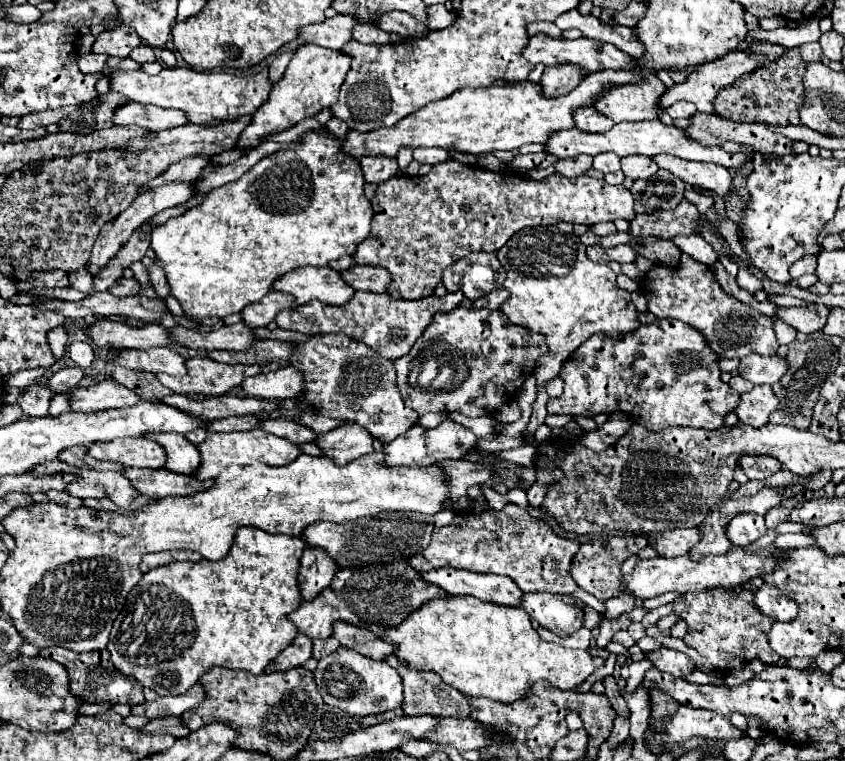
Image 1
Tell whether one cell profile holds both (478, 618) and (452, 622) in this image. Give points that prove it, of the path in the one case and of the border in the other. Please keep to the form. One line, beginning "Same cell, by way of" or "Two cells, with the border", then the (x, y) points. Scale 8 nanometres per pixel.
Same cell, by way of (465, 625)

